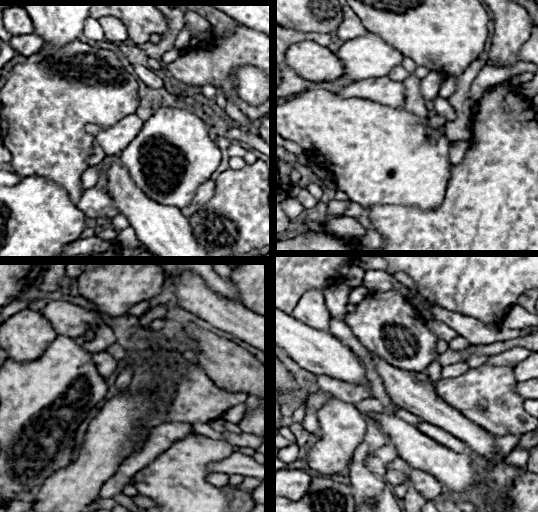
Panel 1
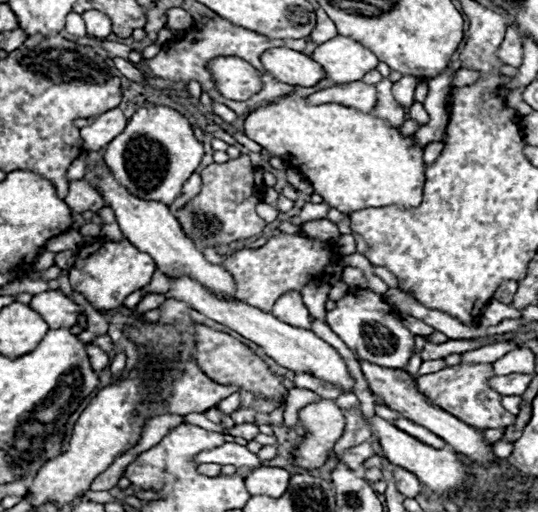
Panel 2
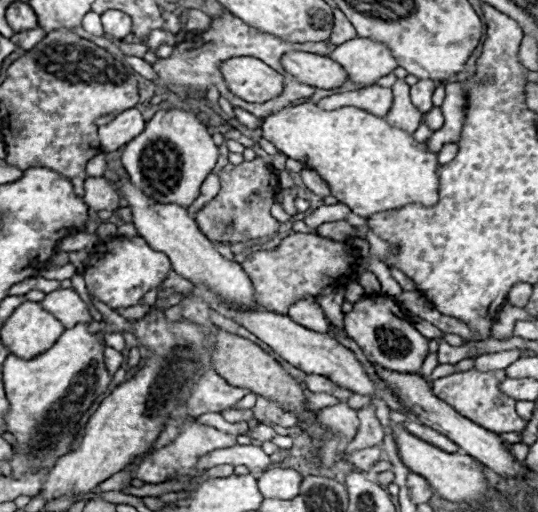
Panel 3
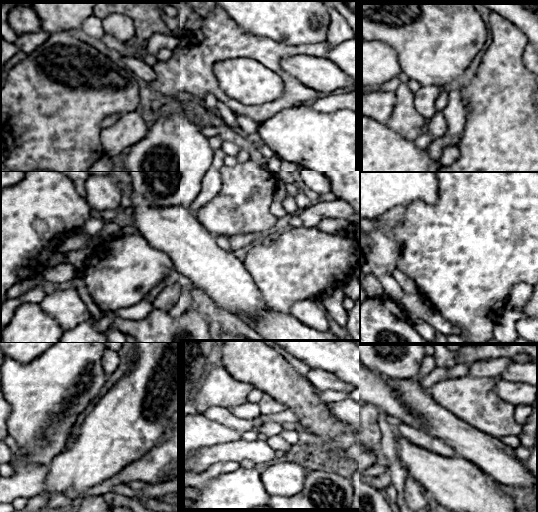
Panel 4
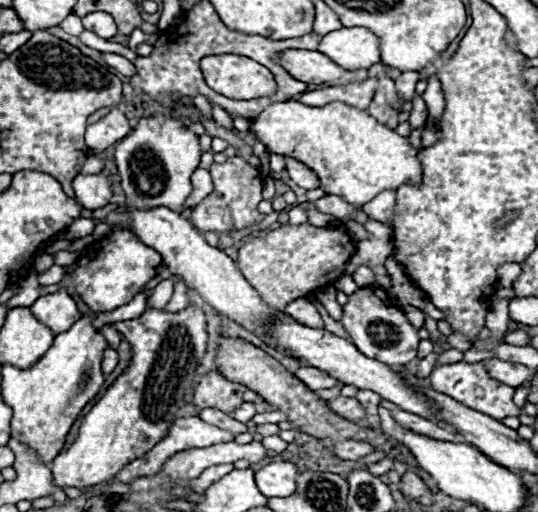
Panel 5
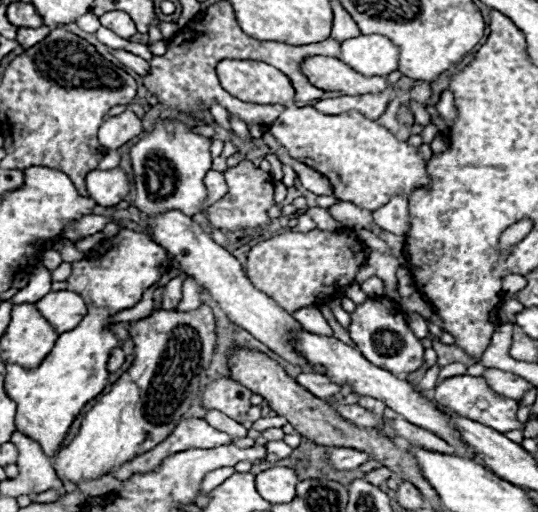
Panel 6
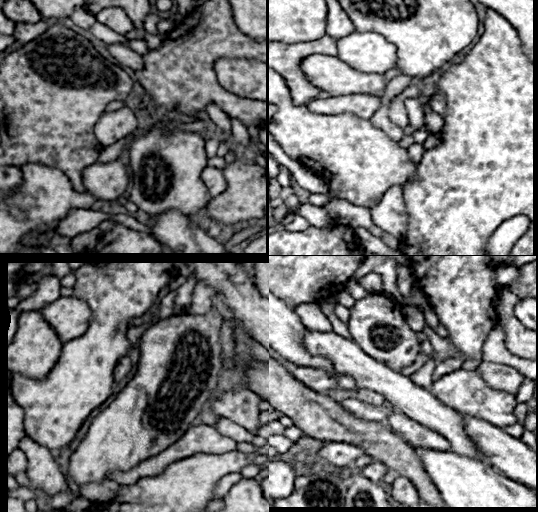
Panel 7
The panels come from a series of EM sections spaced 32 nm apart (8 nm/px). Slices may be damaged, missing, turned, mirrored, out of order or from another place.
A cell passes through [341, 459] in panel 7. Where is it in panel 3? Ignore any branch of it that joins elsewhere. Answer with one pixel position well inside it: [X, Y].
[363, 460]

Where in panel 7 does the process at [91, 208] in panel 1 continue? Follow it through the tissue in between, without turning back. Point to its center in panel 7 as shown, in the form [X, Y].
[109, 181]

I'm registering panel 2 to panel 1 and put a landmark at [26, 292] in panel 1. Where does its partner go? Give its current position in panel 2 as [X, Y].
[17, 285]

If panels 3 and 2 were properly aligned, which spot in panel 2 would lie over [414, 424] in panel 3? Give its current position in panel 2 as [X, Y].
[400, 421]

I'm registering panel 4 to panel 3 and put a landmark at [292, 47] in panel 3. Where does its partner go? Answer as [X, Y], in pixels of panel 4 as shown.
[288, 48]

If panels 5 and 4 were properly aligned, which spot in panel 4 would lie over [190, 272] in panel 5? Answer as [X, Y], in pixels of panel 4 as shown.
[198, 271]

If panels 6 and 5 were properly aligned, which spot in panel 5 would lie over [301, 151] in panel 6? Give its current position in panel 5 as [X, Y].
[288, 145]

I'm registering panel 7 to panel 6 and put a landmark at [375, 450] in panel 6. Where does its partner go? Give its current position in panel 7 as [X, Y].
[373, 445]

